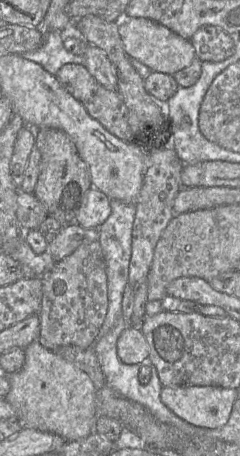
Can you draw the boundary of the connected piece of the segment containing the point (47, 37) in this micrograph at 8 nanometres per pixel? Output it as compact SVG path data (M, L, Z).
M44 31L43 45L35 51L23 53L21 57L42 66L53 76L65 64L86 65L85 55L77 56L68 52L63 46L60 32L57 31Z

